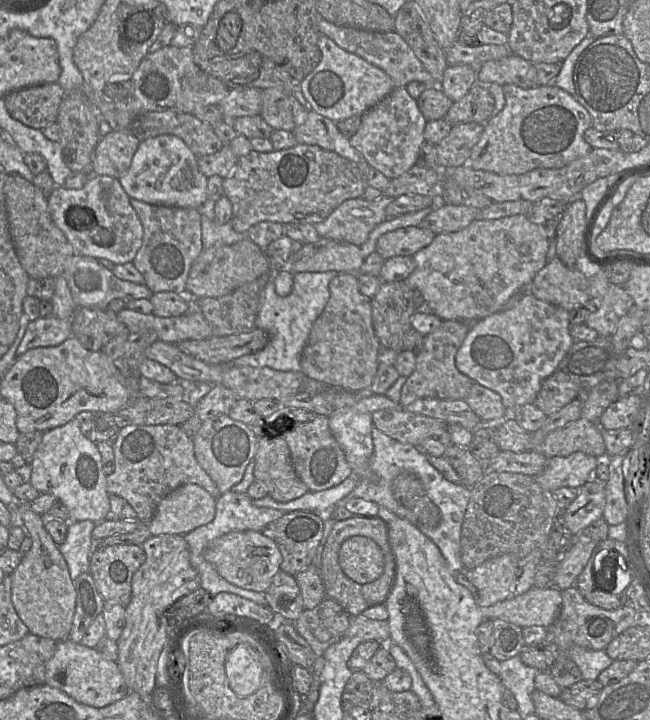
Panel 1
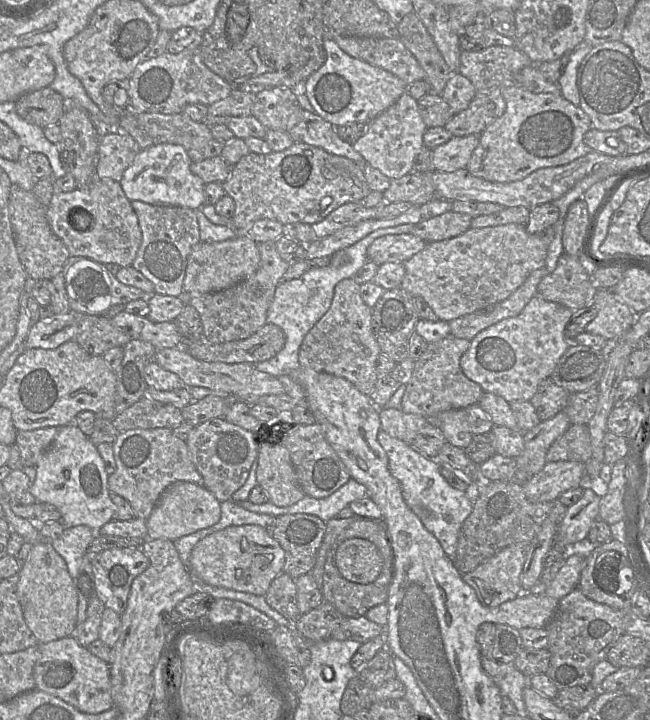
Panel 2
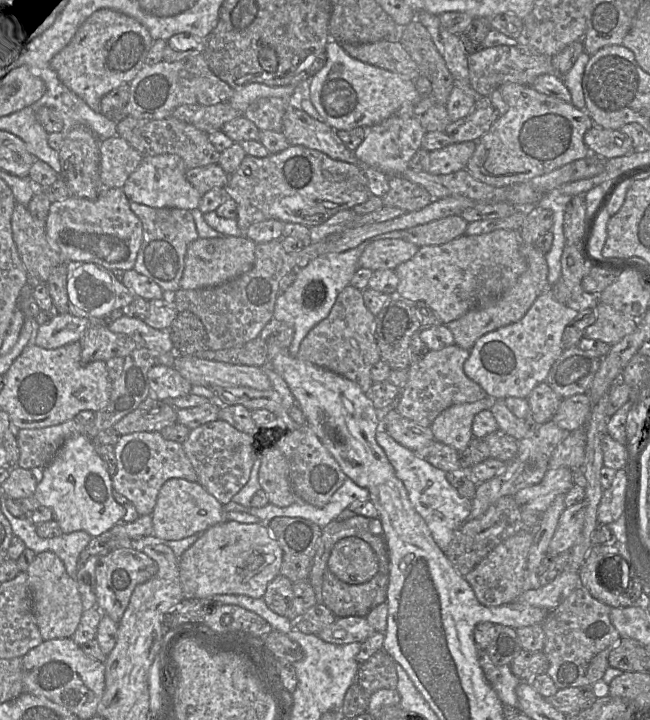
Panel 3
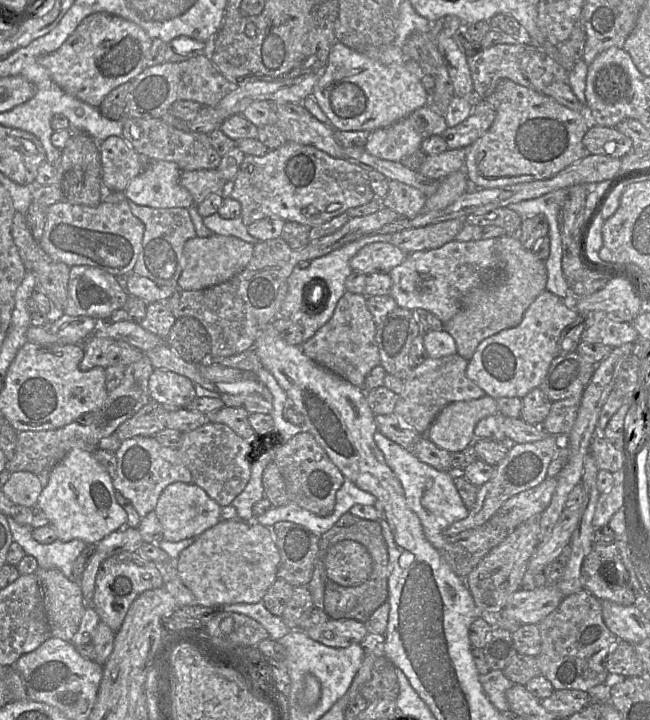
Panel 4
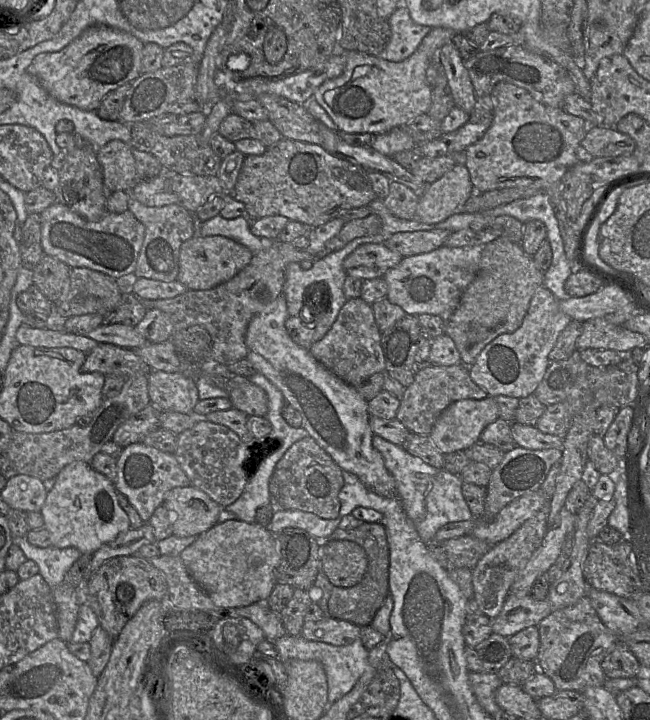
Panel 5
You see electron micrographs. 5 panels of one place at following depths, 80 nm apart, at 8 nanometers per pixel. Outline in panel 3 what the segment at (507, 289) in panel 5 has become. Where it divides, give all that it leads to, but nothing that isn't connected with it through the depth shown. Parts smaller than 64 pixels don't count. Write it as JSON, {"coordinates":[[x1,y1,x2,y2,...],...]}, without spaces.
{"coordinates":[[525,242,521,244,521,253,525,257,528,267,509,290,503,293,497,300,471,309,459,319,446,324,453,334,454,343,457,346,470,351,481,336,519,321,529,310,536,298,541,293,549,291,548,264,545,254,537,249,534,244,527,244]]}

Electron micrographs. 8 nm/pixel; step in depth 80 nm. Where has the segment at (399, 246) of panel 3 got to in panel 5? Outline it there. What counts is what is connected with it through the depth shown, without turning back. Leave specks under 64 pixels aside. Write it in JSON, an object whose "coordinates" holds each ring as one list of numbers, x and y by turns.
{"coordinates":[[366,243,358,246,345,258,343,267,348,276,367,280,383,277,403,258,384,243]]}

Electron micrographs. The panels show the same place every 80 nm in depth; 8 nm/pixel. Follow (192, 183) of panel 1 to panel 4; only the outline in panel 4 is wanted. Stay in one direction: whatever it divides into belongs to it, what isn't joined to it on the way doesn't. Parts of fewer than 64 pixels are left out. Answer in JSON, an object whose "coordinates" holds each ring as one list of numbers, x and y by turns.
{"coordinates":[[150,161,128,184,125,197,141,206,189,209,194,201,179,182,181,172,174,162]]}

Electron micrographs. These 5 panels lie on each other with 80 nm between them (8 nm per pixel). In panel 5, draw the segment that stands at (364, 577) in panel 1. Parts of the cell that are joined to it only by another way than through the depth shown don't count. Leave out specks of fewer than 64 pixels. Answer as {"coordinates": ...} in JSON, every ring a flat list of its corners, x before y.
{"coordinates":[[320,540,320,570,335,587,350,588,364,577,368,559,364,549,348,540]]}

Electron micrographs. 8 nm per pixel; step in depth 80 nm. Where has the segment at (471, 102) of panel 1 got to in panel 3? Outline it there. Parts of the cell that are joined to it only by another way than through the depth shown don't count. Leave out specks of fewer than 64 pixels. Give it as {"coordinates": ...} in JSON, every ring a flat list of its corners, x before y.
{"coordinates":[[478,96,471,112,464,118,451,122,444,132,450,143,477,141,499,117,488,96]]}

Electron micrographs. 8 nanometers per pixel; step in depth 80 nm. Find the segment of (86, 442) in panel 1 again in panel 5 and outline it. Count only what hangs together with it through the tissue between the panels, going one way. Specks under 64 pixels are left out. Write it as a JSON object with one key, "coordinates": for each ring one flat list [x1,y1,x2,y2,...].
{"coordinates":[[72,462,55,479,40,511,44,528,51,534,52,546,74,547,81,554,92,555,102,545,112,542,120,533,130,529,129,518,118,503,114,483,94,470,90,463]]}

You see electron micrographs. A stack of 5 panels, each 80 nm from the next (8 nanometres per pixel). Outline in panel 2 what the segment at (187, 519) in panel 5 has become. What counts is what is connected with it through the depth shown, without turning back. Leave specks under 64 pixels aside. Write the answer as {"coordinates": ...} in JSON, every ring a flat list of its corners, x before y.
{"coordinates":[[177,481,169,485,158,498,147,521,149,539,168,539,174,541,198,530,215,525,221,517,220,503,204,486]]}

